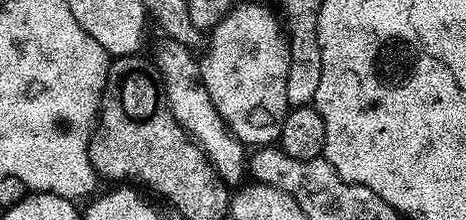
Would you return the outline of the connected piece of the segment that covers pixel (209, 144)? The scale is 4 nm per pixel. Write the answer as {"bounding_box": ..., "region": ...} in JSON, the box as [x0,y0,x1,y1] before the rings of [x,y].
{"bounding_box":[155,40,247,184],"region":[[[165,40],[157,50],[155,65],[161,73],[161,85],[165,95],[165,103],[171,108],[171,116],[175,116],[190,138],[200,146],[204,154],[209,157],[209,163],[226,184],[240,183],[247,174],[247,146],[241,142],[236,133],[230,131],[229,126],[219,116],[215,104],[211,104],[211,96],[207,96],[207,88],[201,82],[201,64],[190,47],[181,42]]]}

